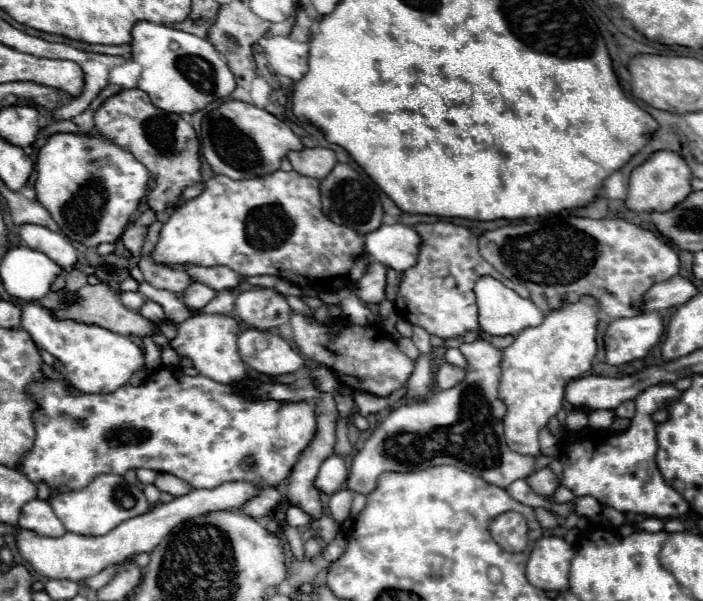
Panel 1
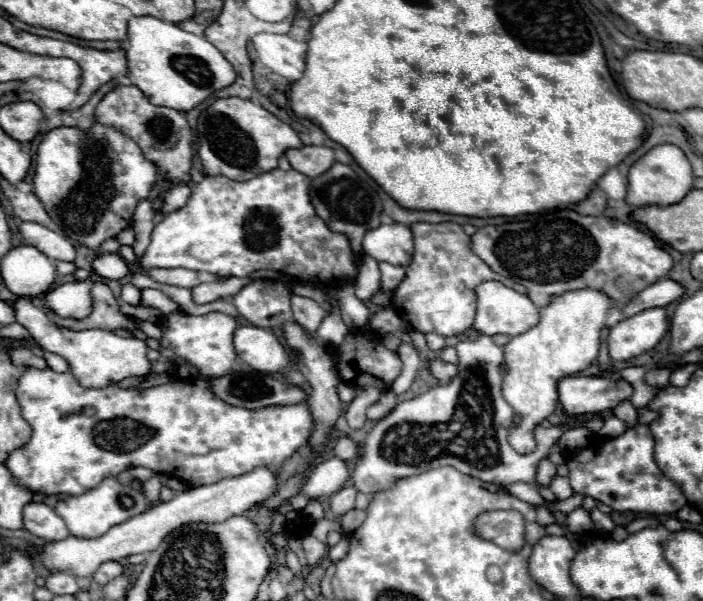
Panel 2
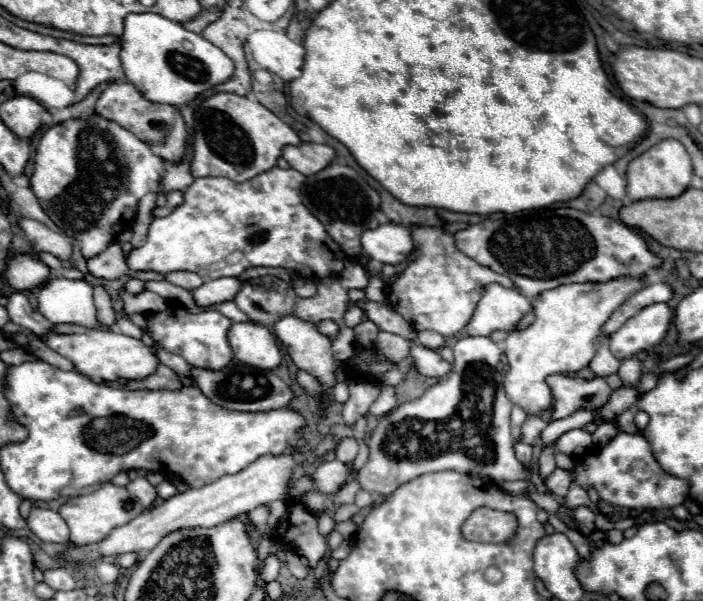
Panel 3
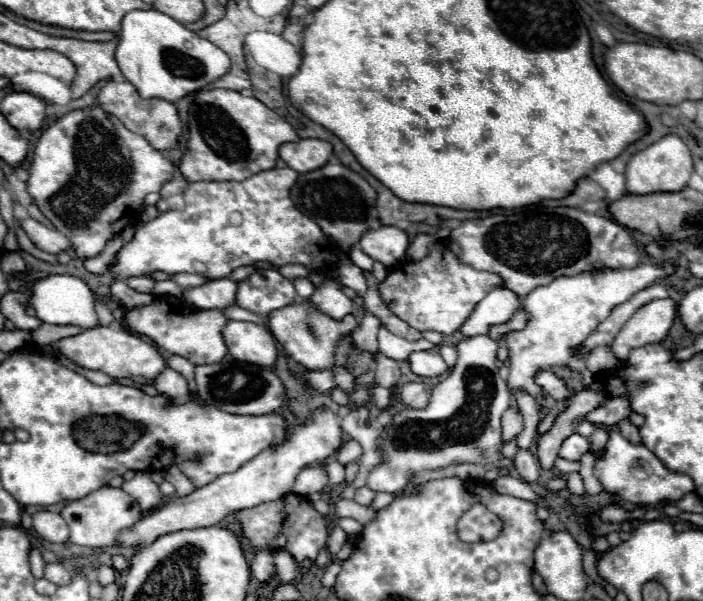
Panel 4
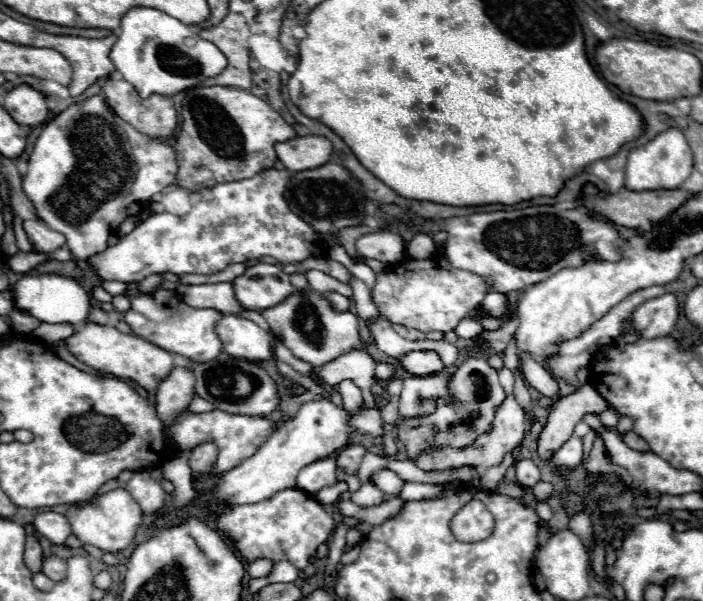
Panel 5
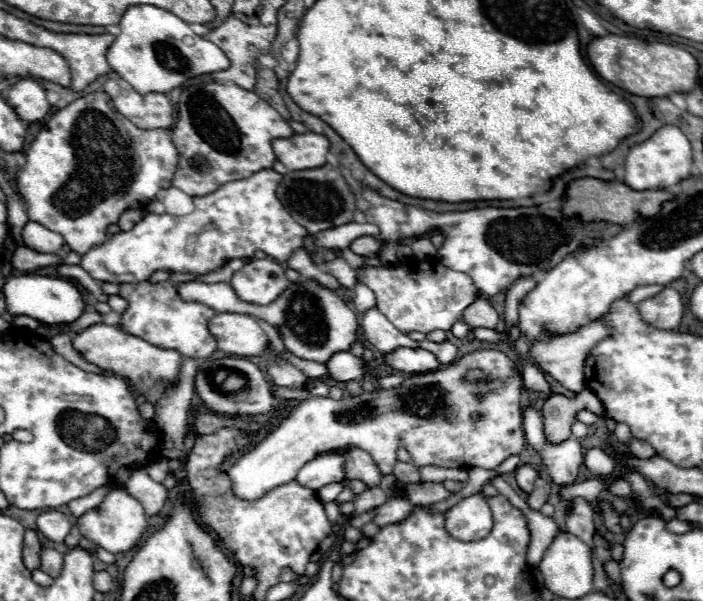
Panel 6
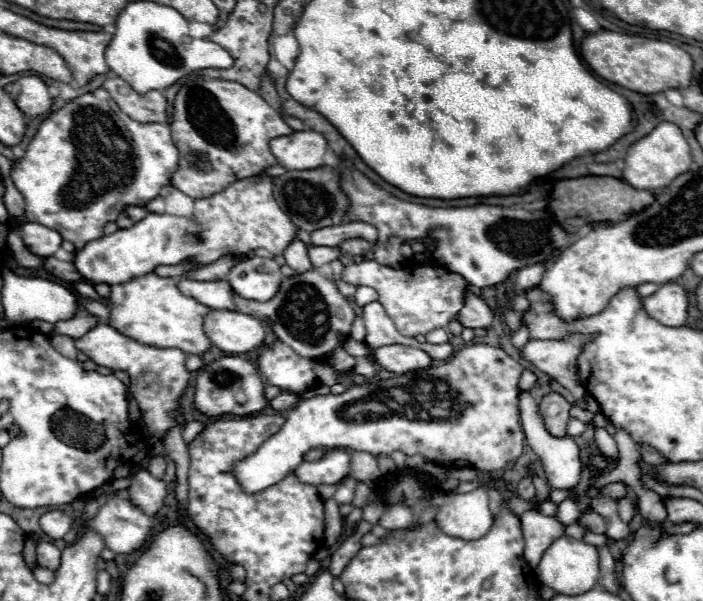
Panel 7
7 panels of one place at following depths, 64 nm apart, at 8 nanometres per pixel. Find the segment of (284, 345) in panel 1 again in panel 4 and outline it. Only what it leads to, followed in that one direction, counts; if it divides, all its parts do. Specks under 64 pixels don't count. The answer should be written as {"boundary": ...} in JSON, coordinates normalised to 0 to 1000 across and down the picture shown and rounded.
{"boundary":[[[327,532],[319,542],[319,569],[324,586],[353,606],[364,606],[370,612],[390,609],[395,596],[393,566],[378,542],[367,542],[361,536],[333,536]]]}

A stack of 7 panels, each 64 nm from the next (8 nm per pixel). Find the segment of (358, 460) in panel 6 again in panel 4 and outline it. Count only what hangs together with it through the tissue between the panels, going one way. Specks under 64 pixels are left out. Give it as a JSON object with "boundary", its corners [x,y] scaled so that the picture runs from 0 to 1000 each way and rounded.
{"boundary":[[[495,732],[495,735],[489,735],[486,742],[484,742],[484,749],[481,749],[481,755],[478,755],[478,762],[481,762],[481,769],[484,772],[495,772],[495,769],[504,769],[504,765],[509,765],[515,759],[515,742],[506,735],[506,732]]]}

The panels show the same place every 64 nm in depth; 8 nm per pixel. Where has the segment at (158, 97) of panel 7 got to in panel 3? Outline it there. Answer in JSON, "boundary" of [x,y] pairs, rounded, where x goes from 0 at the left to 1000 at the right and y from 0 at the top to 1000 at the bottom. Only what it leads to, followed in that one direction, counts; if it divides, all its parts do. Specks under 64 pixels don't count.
{"boundary":[[[159,136],[145,153],[145,160],[137,170],[137,190],[171,206],[182,220],[188,220],[196,233],[208,236],[213,250],[228,260],[239,273],[253,273],[262,263],[265,253],[265,233],[267,233],[267,213],[262,206],[262,196],[253,180],[239,173],[216,173],[208,166],[191,140],[185,136]]]}

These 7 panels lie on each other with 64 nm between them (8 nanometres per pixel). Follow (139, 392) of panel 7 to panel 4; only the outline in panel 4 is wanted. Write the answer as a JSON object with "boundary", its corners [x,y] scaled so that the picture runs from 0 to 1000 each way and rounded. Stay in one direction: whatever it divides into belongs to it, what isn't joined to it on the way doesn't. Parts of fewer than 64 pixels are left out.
{"boundary":[[[156,542],[128,546],[111,559],[80,566],[74,572],[74,579],[83,582],[85,589],[91,589],[94,596],[100,596],[102,602],[108,602],[111,609],[122,612],[122,616],[142,616],[162,632],[182,629],[191,639],[213,639],[219,632],[219,626],[236,612],[236,599],[228,592],[228,586],[219,576],[208,572],[196,559],[185,559],[174,549],[168,552]]]}

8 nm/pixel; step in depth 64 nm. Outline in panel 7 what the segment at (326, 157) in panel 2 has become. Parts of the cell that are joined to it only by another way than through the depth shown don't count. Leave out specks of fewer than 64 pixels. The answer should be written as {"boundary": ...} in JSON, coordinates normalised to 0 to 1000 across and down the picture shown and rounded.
{"boundary":[[[432,216],[415,220],[413,226],[390,230],[384,236],[384,246],[395,273],[407,283],[438,283],[461,273],[467,236],[458,223],[447,216]]]}

